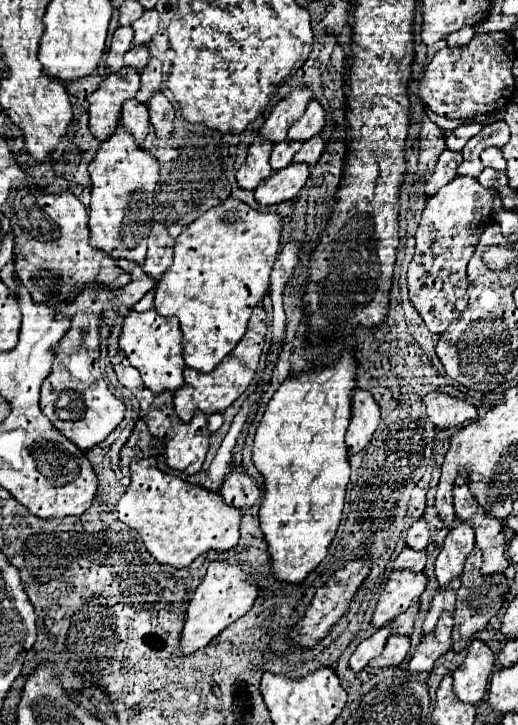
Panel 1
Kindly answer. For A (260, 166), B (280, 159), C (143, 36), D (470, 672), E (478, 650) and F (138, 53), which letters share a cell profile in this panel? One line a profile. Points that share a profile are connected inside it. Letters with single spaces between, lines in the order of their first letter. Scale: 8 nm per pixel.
A
B
C
D E
F

